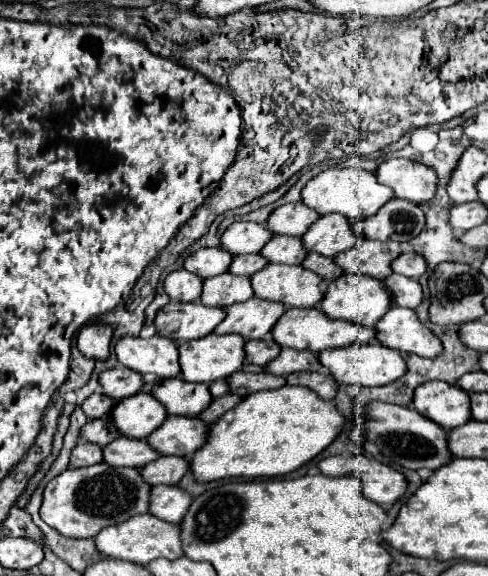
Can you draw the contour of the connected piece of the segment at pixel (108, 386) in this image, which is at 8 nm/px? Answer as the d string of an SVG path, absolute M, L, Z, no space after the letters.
M117 366L113 370L101 372L99 384L101 384L105 396L109 396L113 400L121 400L121 398L137 394L143 386L143 378L137 376L137 372L129 372L129 368L125 368L125 366Z

